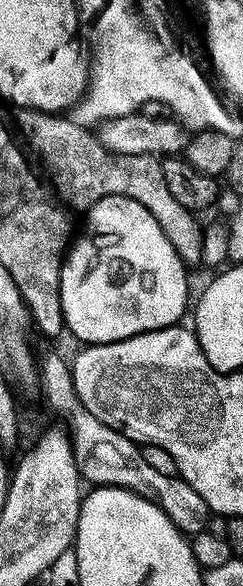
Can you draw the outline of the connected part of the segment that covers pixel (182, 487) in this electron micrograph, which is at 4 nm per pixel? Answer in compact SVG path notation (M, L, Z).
M85 412L78 413L73 419L70 436L75 465L87 484L90 482L91 486L97 488L128 490L159 507L181 533L192 535L197 532L198 518L206 513L202 498L179 476L157 473L154 467L146 462L143 450L135 442Z

